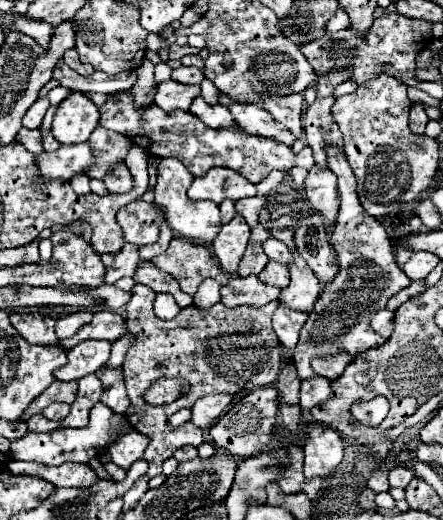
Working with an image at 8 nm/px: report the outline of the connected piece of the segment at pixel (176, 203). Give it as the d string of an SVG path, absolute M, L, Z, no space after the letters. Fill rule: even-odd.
M162 158L158 164L158 184L154 188L154 202L164 210L166 222L172 226L176 234L180 234L186 240L194 242L212 242L220 230L220 212L214 202L192 202L186 196L186 190L190 188L194 176L178 162L176 158Z

